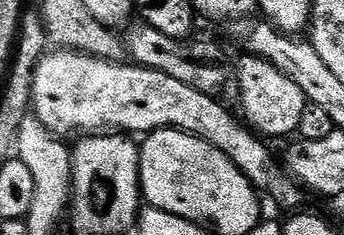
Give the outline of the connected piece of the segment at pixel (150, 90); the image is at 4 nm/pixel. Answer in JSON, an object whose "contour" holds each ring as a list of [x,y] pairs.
{"contour":[[[62,48],[60,51],[46,52],[34,69],[31,113],[47,132],[61,139],[69,139],[76,129],[81,135],[105,135],[110,131],[120,131],[125,135],[137,135],[133,133],[148,135],[157,129],[182,129],[185,133],[211,143],[211,147],[223,151],[223,155],[227,155],[227,159],[231,159],[231,163],[235,163],[235,167],[243,171],[243,175],[254,189],[264,196],[266,193],[275,204],[282,205],[283,208],[289,209],[288,211],[300,210],[304,206],[301,204],[306,197],[302,186],[282,168],[278,158],[277,161],[273,158],[272,151],[265,146],[268,144],[235,115],[233,118],[232,113],[224,109],[216,100],[218,98],[214,94],[204,93],[196,90],[195,87],[179,83],[170,75],[160,73],[158,70],[142,68],[136,63],[105,61],[103,58],[93,57],[90,53]]]}

